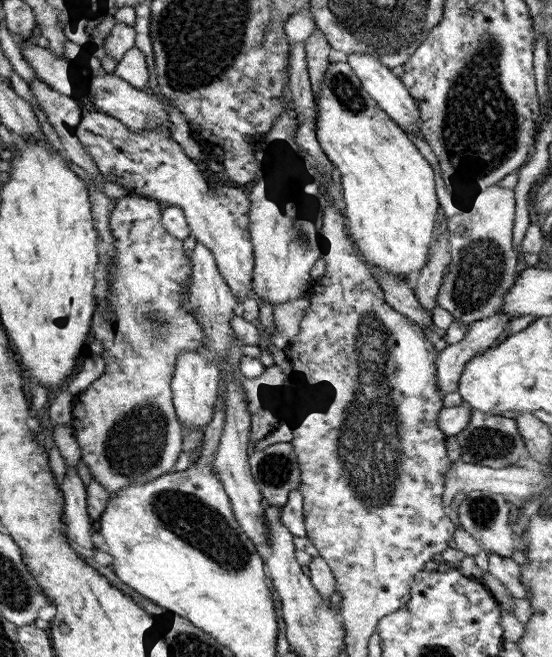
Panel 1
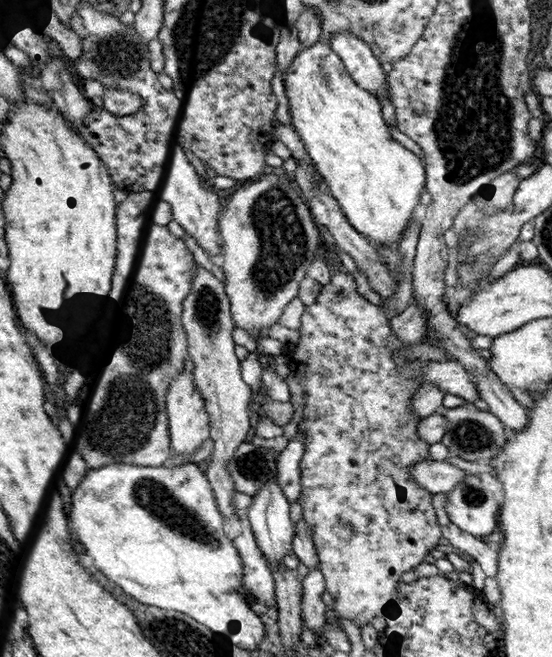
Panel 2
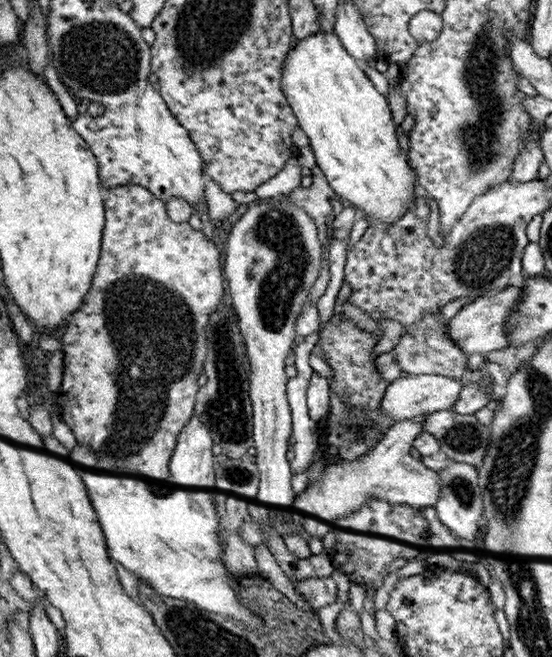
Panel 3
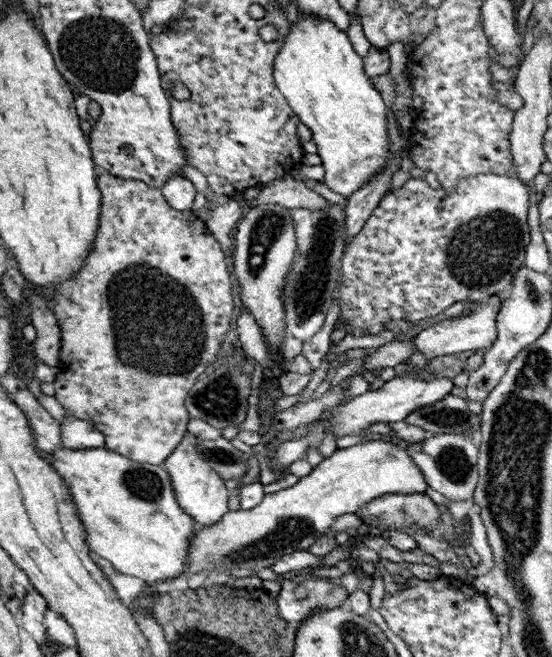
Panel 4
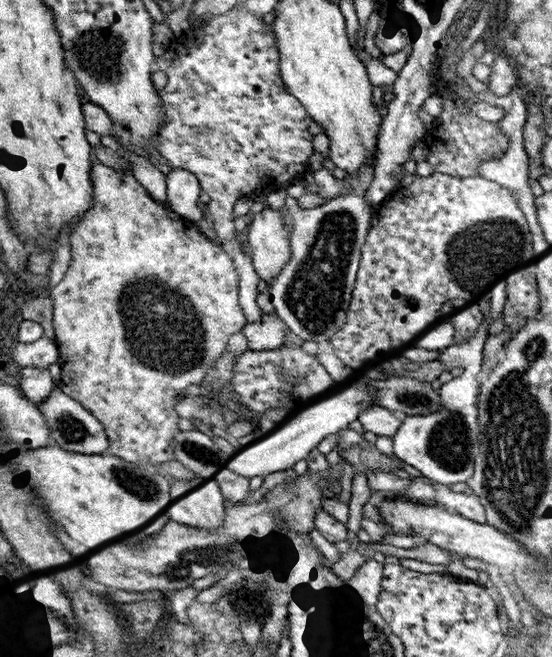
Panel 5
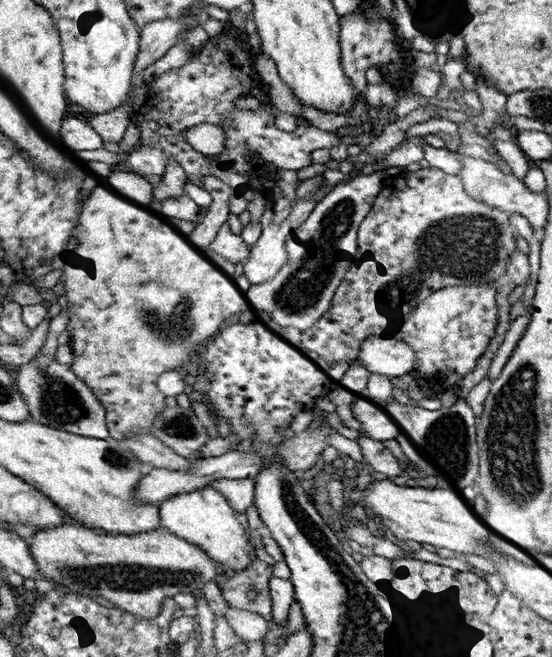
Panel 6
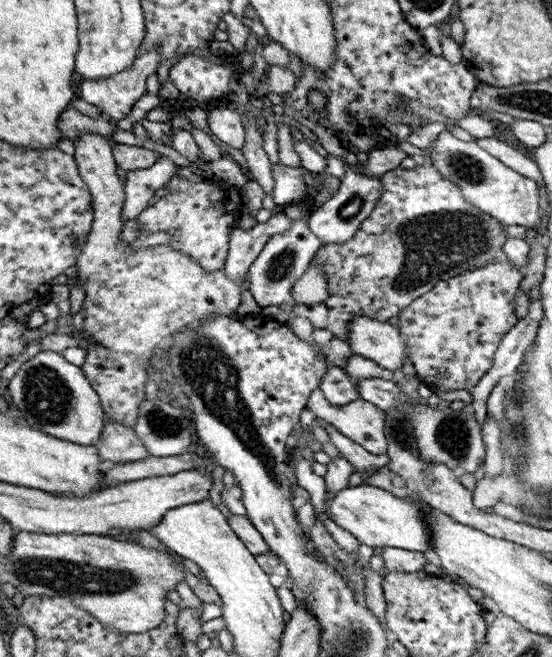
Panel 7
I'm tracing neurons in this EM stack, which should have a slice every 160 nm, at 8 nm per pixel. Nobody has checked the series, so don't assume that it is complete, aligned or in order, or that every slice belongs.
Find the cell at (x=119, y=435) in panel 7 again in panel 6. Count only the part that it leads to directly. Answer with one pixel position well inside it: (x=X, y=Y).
(x=147, y=448)

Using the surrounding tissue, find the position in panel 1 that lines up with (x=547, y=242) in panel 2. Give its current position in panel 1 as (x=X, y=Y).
(x=551, y=243)

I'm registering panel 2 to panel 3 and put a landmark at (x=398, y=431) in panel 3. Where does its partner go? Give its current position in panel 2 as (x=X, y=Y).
(x=393, y=419)

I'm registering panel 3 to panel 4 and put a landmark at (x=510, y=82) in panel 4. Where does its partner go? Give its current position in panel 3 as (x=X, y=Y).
(x=510, y=83)

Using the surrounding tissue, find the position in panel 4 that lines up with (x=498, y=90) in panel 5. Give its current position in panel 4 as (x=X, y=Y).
(x=493, y=81)

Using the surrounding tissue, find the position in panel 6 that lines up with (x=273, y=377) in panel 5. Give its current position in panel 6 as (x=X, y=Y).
(x=274, y=358)

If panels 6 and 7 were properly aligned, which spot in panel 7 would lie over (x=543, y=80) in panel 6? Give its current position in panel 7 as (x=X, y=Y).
(x=547, y=75)

